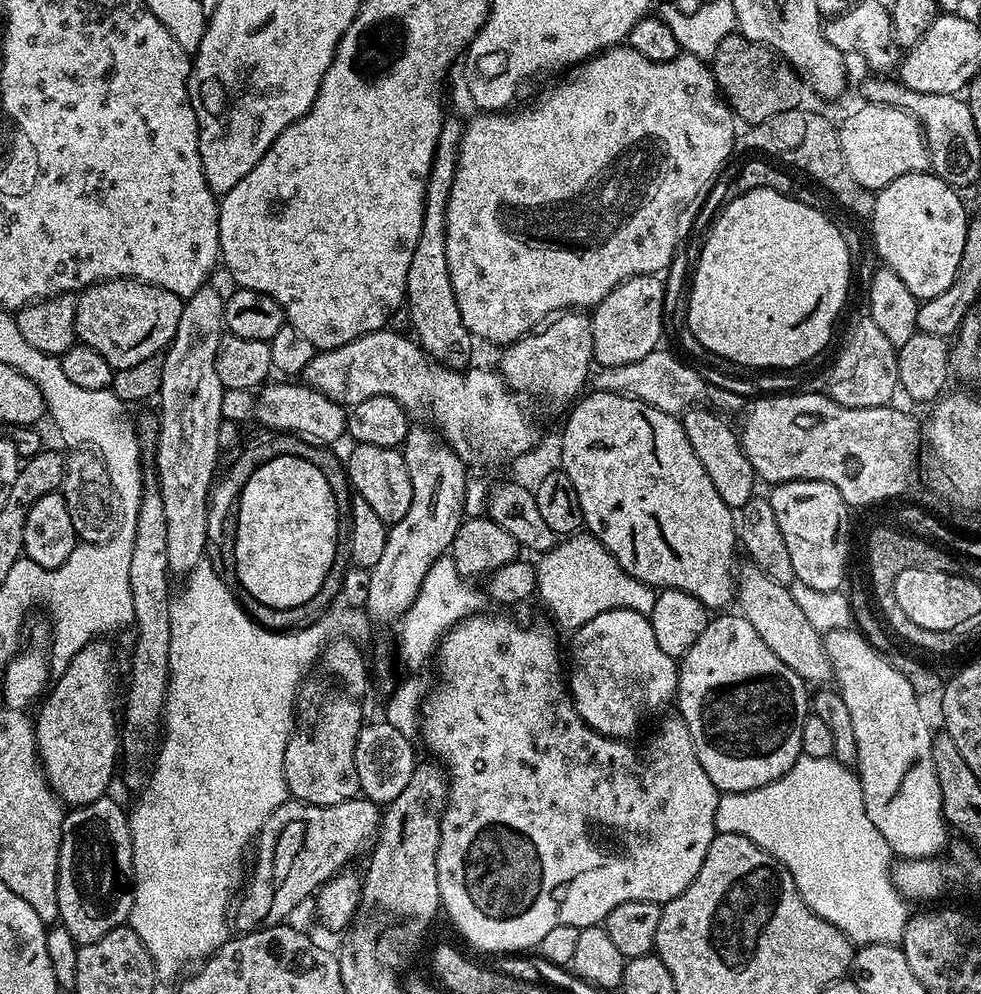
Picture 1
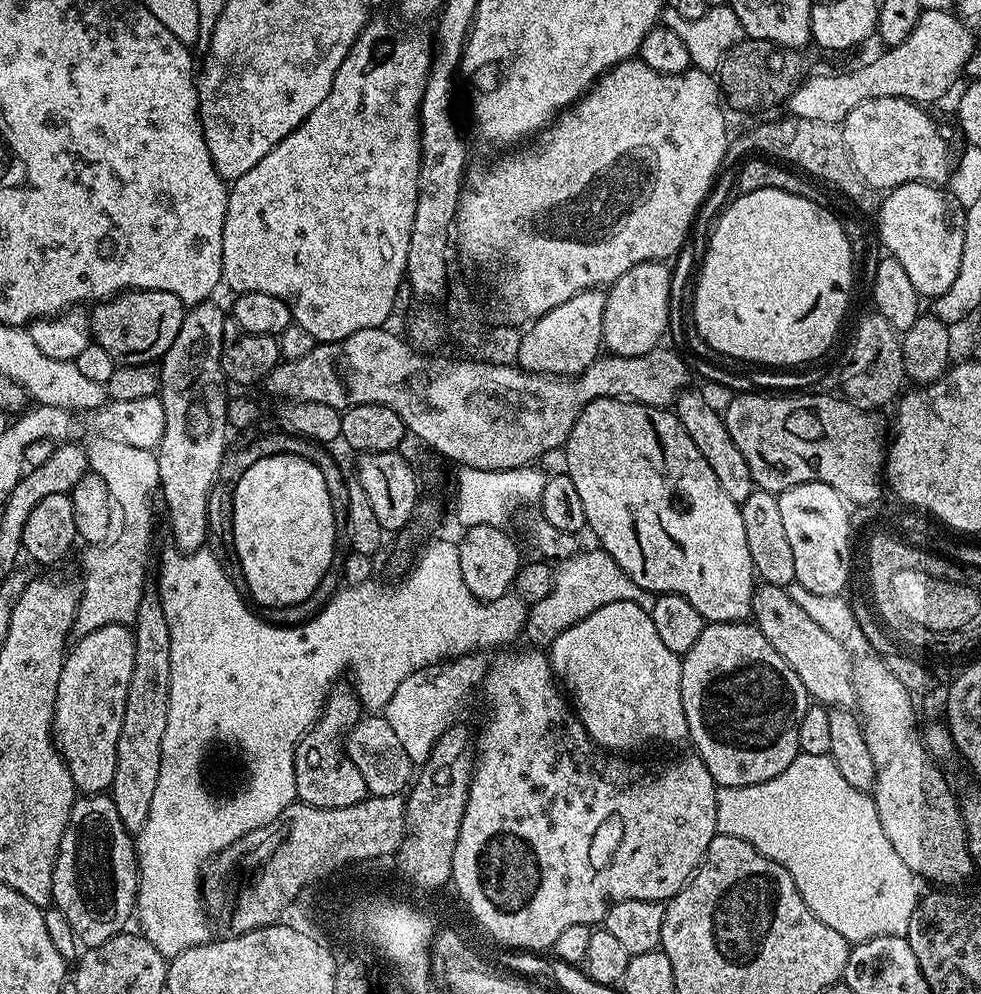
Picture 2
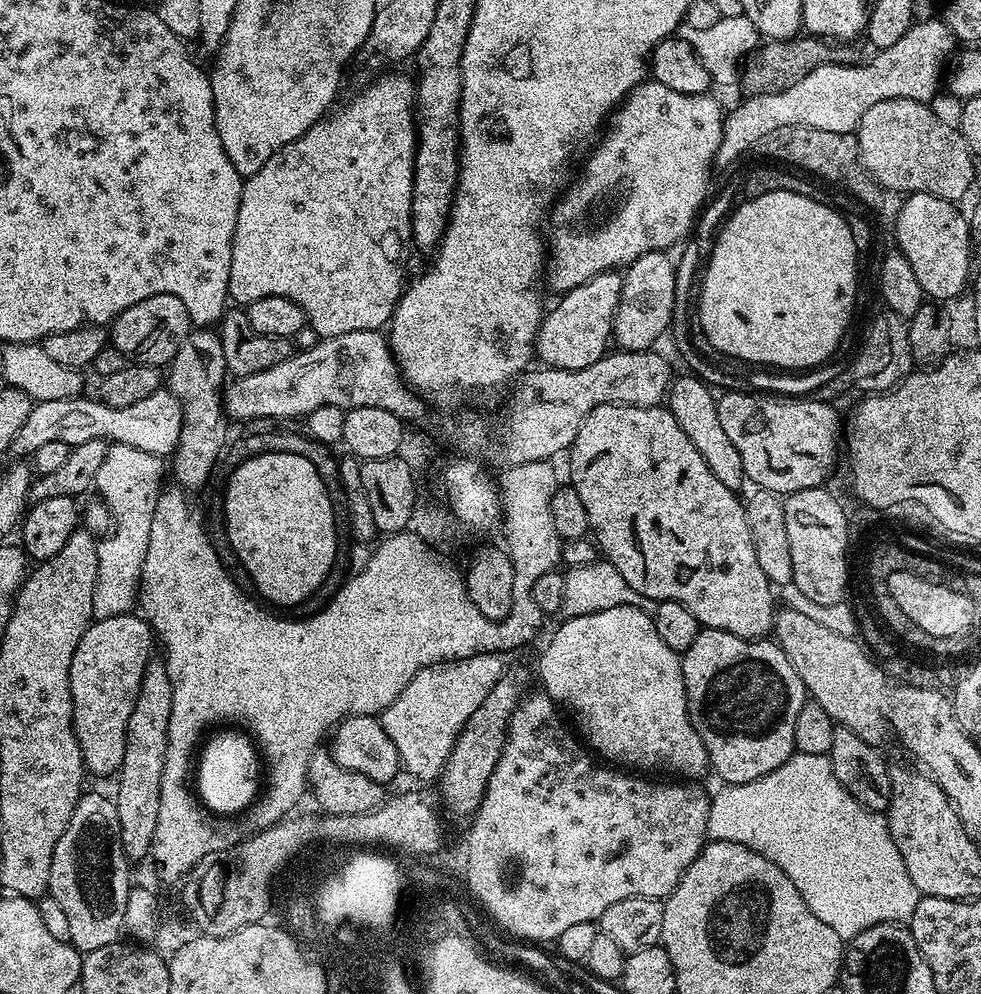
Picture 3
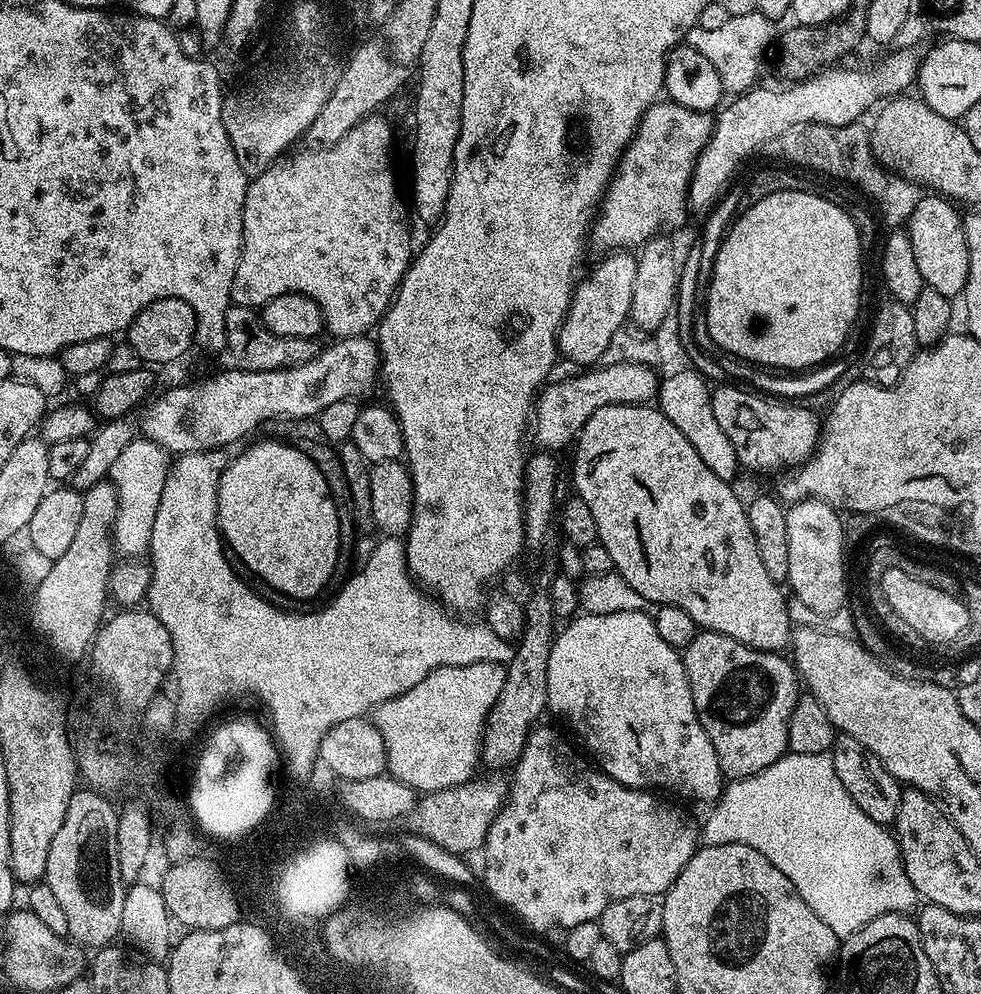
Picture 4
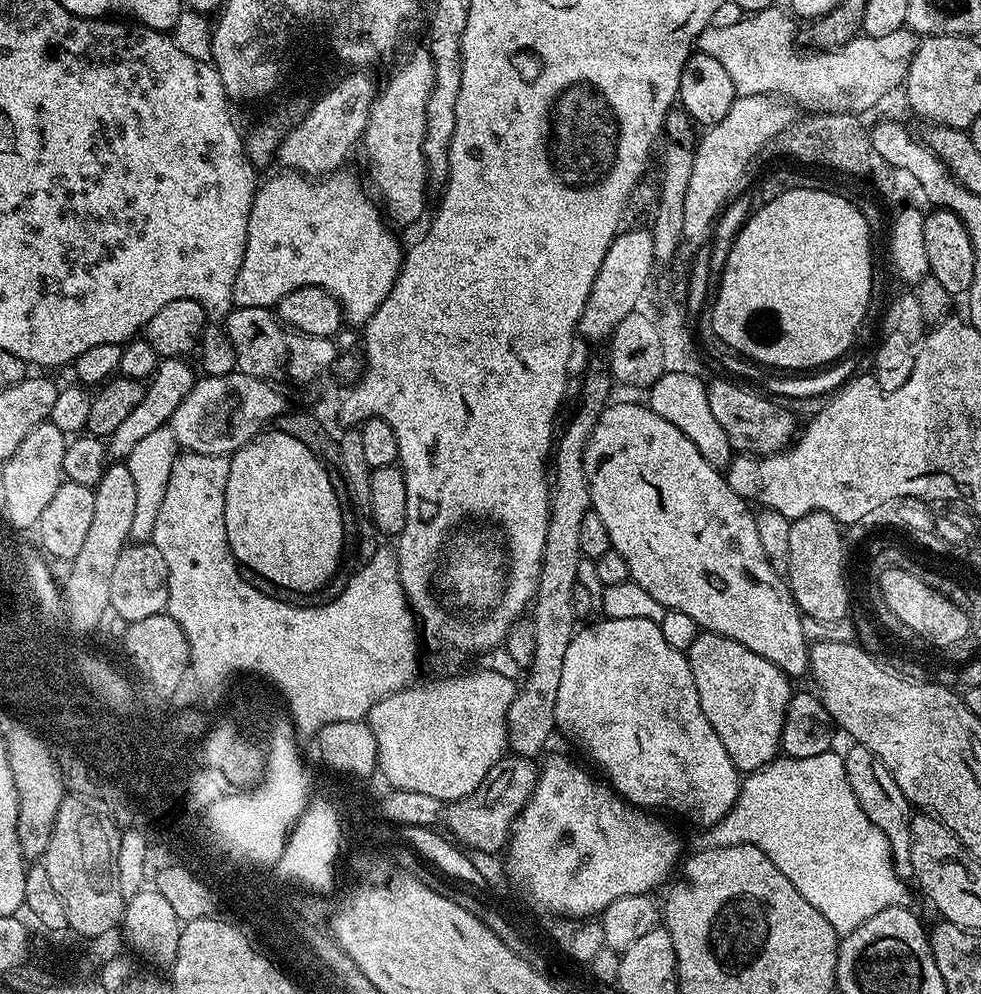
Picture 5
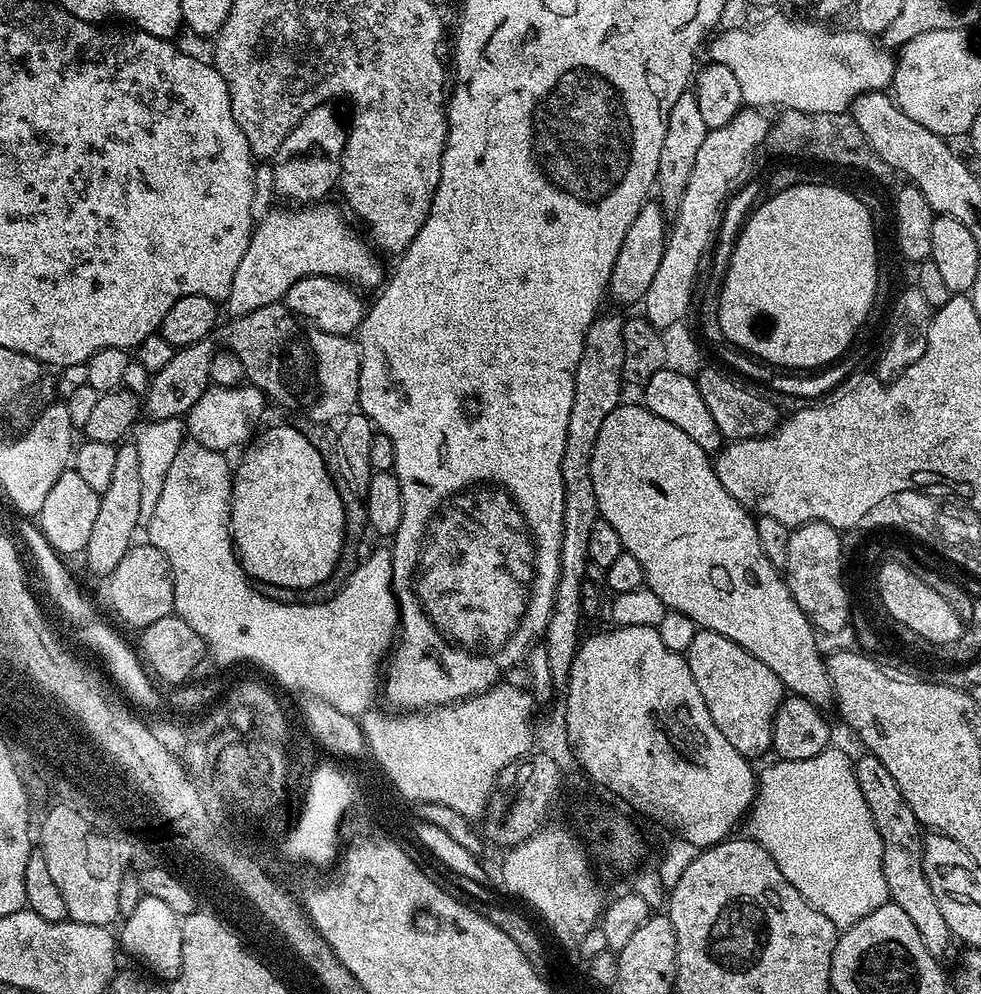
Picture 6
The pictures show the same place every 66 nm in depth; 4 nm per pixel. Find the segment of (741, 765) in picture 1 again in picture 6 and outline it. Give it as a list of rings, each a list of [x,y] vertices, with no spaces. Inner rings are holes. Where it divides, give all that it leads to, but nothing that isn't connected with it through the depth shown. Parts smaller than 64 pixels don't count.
[[[700,628],[694,634],[686,659],[690,674],[694,674],[694,682],[698,682],[698,690],[702,690],[706,710],[710,710],[714,726],[722,730],[726,742],[730,742],[738,754],[749,758],[757,758],[764,751],[767,753],[772,746],[774,714],[778,714],[778,706],[786,695],[778,674],[774,674],[770,666],[758,662],[754,654],[742,650],[738,642],[730,642],[730,638],[709,628]]]

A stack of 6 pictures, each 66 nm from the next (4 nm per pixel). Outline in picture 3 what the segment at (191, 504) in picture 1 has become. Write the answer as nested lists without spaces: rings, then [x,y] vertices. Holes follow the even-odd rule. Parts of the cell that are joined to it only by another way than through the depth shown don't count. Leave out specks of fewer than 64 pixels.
[[[208,326],[197,327],[188,333],[182,346],[178,346],[171,365],[167,369],[166,387],[169,392],[176,395],[176,400],[180,403],[180,409],[184,415],[180,440],[170,460],[170,472],[171,475],[172,472],[176,475],[175,483],[185,490],[200,488],[211,478],[212,467],[215,466],[224,443],[226,443],[225,448],[229,443],[230,420],[226,415],[222,395],[226,388],[224,376],[228,375],[221,333]]]

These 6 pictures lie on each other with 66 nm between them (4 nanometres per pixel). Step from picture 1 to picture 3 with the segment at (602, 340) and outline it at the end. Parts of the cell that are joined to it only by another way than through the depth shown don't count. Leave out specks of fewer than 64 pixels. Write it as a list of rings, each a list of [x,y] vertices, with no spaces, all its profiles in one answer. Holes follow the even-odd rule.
[[[667,251],[642,254],[642,258],[638,258],[633,264],[628,265],[623,273],[622,294],[612,319],[612,335],[615,343],[620,343],[617,345],[621,349],[630,352],[643,352],[651,349],[655,340],[671,329],[672,315],[675,313],[677,261],[675,259],[671,260],[668,255]]]

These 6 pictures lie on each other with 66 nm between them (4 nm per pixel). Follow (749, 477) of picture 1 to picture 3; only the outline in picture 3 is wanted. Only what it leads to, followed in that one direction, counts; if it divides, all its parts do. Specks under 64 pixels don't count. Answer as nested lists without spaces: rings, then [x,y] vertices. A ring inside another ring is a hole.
[[[677,375],[668,385],[666,407],[678,422],[678,426],[682,426],[686,438],[694,442],[694,450],[702,454],[702,459],[706,461],[706,466],[710,466],[714,478],[718,478],[718,482],[722,482],[722,486],[726,486],[731,492],[739,493],[740,487],[746,484],[746,477],[742,470],[742,457],[738,454],[734,442],[730,442],[730,437],[726,435],[726,430],[718,418],[717,397],[712,396],[713,389],[699,376],[687,375]]]

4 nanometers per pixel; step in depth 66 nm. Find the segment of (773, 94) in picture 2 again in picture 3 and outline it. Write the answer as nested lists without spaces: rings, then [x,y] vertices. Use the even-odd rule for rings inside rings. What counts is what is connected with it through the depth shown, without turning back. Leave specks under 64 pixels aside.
[[[797,34],[788,40],[765,39],[751,55],[745,57],[740,68],[740,86],[743,86],[747,95],[761,96],[762,94],[781,92],[790,86],[794,86],[794,82],[798,82],[801,78],[806,78],[806,74],[810,74],[810,70],[814,70],[818,66],[845,63],[846,56],[840,48],[843,47],[839,43],[807,34]]]

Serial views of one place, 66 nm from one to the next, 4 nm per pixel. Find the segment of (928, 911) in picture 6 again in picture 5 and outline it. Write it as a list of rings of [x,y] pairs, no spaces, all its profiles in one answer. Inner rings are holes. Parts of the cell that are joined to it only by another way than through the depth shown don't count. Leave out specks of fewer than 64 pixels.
[[[858,743],[851,745],[849,752],[843,753],[846,766],[846,782],[850,782],[850,790],[854,790],[854,798],[858,798],[858,806],[862,806],[862,814],[882,830],[882,834],[888,840],[892,851],[892,865],[901,878],[912,876],[912,863],[910,862],[910,846],[912,845],[912,817],[913,805],[909,804],[906,794],[898,790],[898,782],[882,766],[882,762],[866,746]]]

